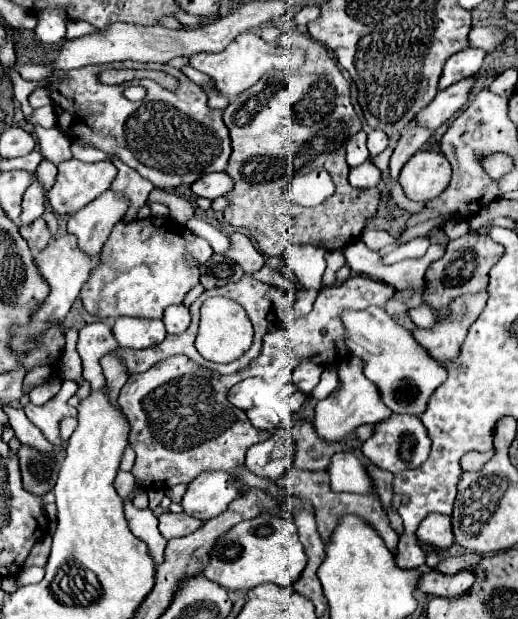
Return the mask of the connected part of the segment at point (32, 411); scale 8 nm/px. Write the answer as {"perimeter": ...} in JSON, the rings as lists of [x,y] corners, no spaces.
{"perimeter":[[[64,381],[60,391],[50,399],[46,401],[44,405],[32,405],[28,403],[24,407],[26,411],[26,417],[44,433],[44,437],[50,441],[50,443],[56,443],[58,447],[62,445],[62,437],[60,437],[60,421],[64,417],[76,417],[76,409],[66,405],[68,397],[72,397],[76,393],[78,385],[74,381]]]}

